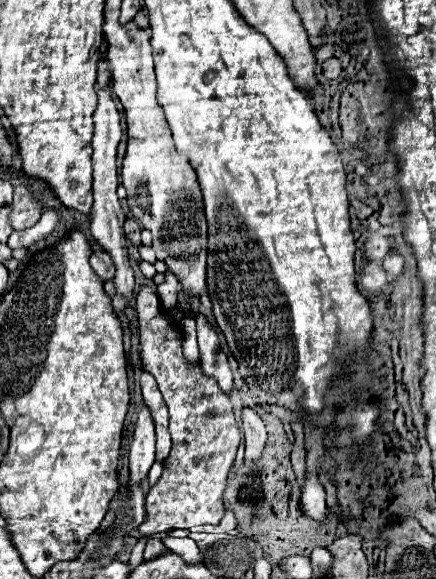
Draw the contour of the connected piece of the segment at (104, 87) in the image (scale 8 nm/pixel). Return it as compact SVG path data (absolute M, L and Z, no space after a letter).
M101 45L103 59L99 63L99 73L97 73L97 95L99 95L99 105L93 115L95 119L95 135L93 135L93 211L91 211L91 235L97 239L97 243L113 257L117 273L115 273L115 285L117 293L127 297L131 301L133 293L133 271L129 267L129 255L127 255L127 245L125 245L125 233L123 233L123 223L125 223L125 213L121 209L119 197L115 193L119 179L117 179L117 143L121 139L121 125L119 125L119 111L111 99L109 91L109 75L107 75L107 59L105 59L105 49L107 45Z

